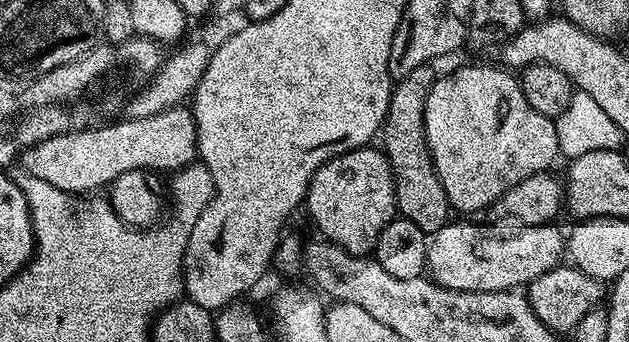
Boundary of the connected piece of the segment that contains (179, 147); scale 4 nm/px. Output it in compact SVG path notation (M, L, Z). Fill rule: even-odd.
M177 105L171 107L169 110L164 110L156 115L148 116L147 118L129 118L125 120L111 120L101 126L95 126L88 130L77 130L76 132L68 132L67 134L61 134L60 136L52 136L48 140L40 140L35 146L25 147L20 154L20 162L22 158L22 166L26 169L25 173L29 177L36 180L44 180L46 186L52 188L60 188L65 194L71 196L86 196L91 192L98 192L103 188L109 187L122 173L132 172L133 170L141 170L143 172L151 172L150 170L167 170L167 172L173 172L181 167L189 166L195 161L198 153L198 137L196 136L196 124L194 123L193 113L185 105Z

